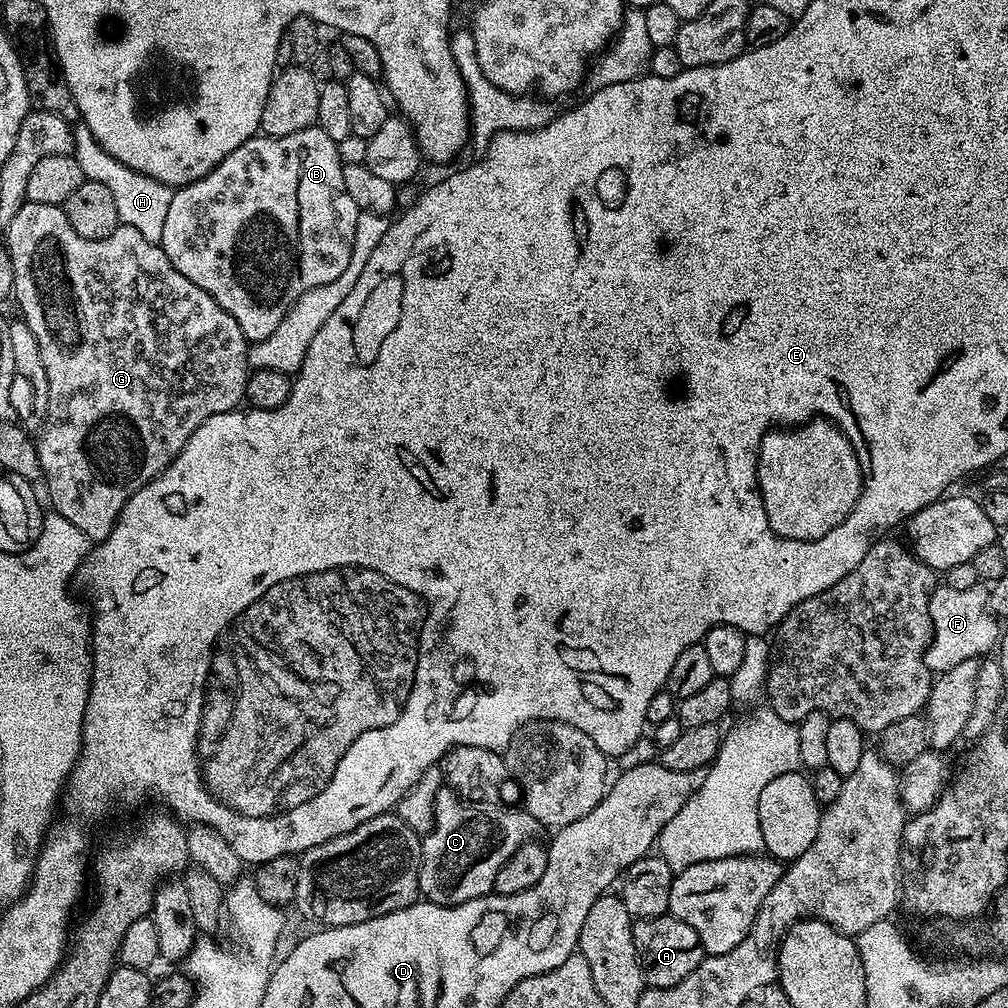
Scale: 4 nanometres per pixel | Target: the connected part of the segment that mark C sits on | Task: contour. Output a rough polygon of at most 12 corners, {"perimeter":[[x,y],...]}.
{"perimeter":[[442,787],[422,840],[420,896],[492,892],[538,831],[527,810]]}

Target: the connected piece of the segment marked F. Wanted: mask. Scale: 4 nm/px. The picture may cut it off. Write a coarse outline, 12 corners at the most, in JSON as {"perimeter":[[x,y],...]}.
{"perimeter":[[938,586],[930,598],[939,674],[984,658],[1002,635],[989,589]]}

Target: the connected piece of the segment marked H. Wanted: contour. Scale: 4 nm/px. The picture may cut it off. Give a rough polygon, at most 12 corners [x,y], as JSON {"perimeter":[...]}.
{"perimeter":[[84,123],[73,156],[121,224],[159,244],[173,189],[118,162]]}

